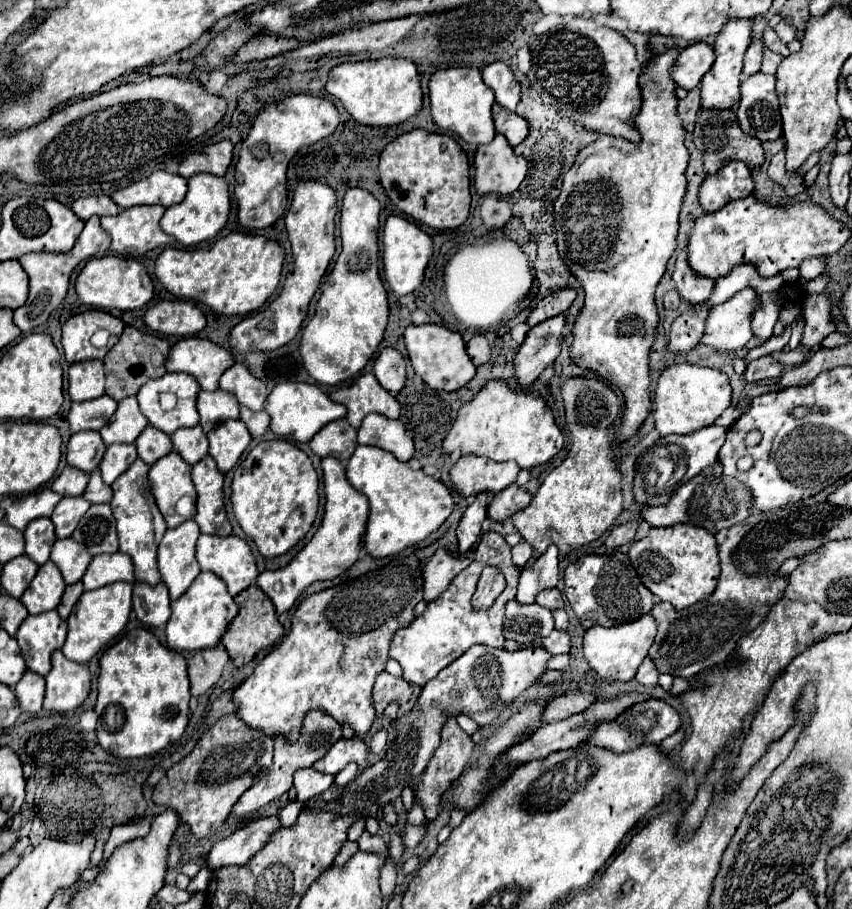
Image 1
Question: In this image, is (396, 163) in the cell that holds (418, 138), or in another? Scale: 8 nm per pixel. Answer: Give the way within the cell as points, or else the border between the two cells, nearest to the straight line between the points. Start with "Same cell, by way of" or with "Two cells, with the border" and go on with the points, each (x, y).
Same cell, by way of (410, 152)

